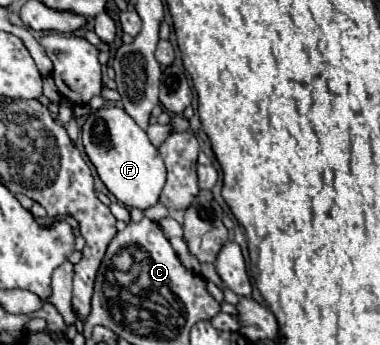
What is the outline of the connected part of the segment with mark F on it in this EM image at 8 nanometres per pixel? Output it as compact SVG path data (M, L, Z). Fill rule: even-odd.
M113 106L91 112L83 124L83 146L101 182L123 206L147 210L159 202L159 194L165 184L161 154L149 142L145 130L141 130L123 108Z

